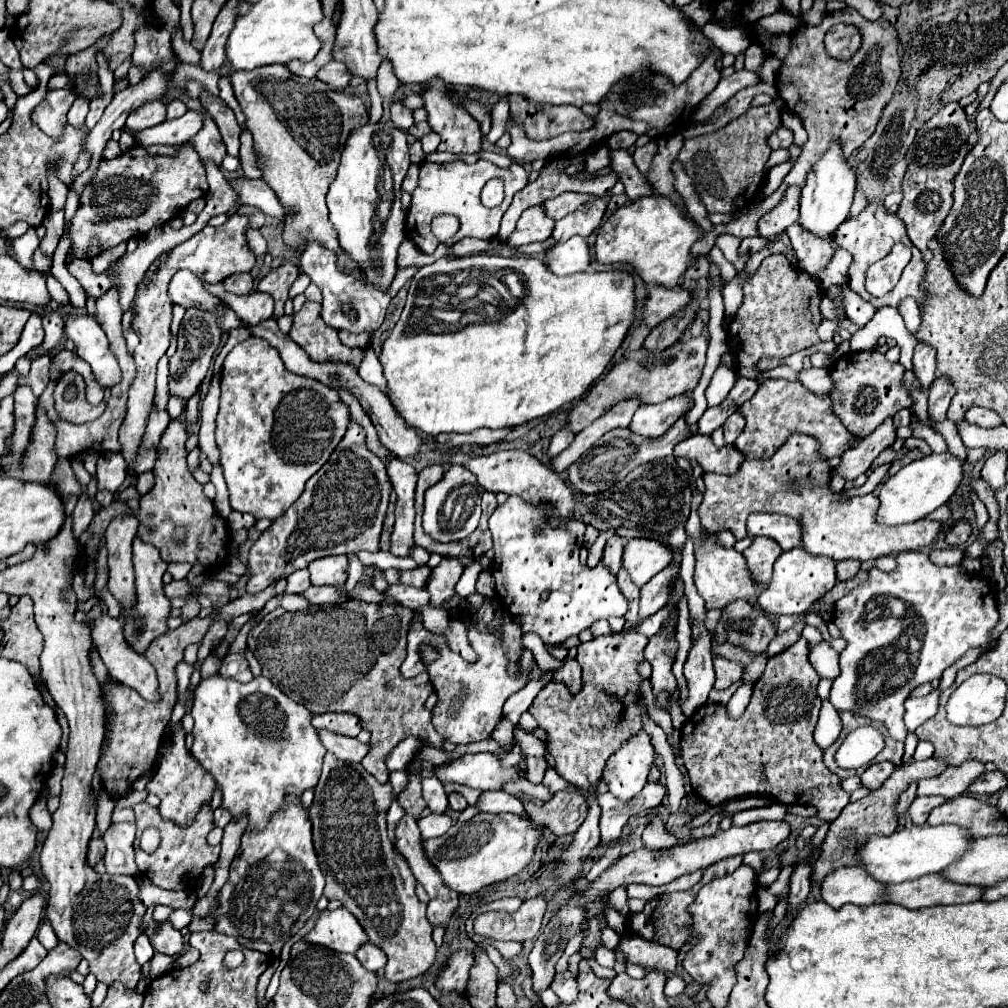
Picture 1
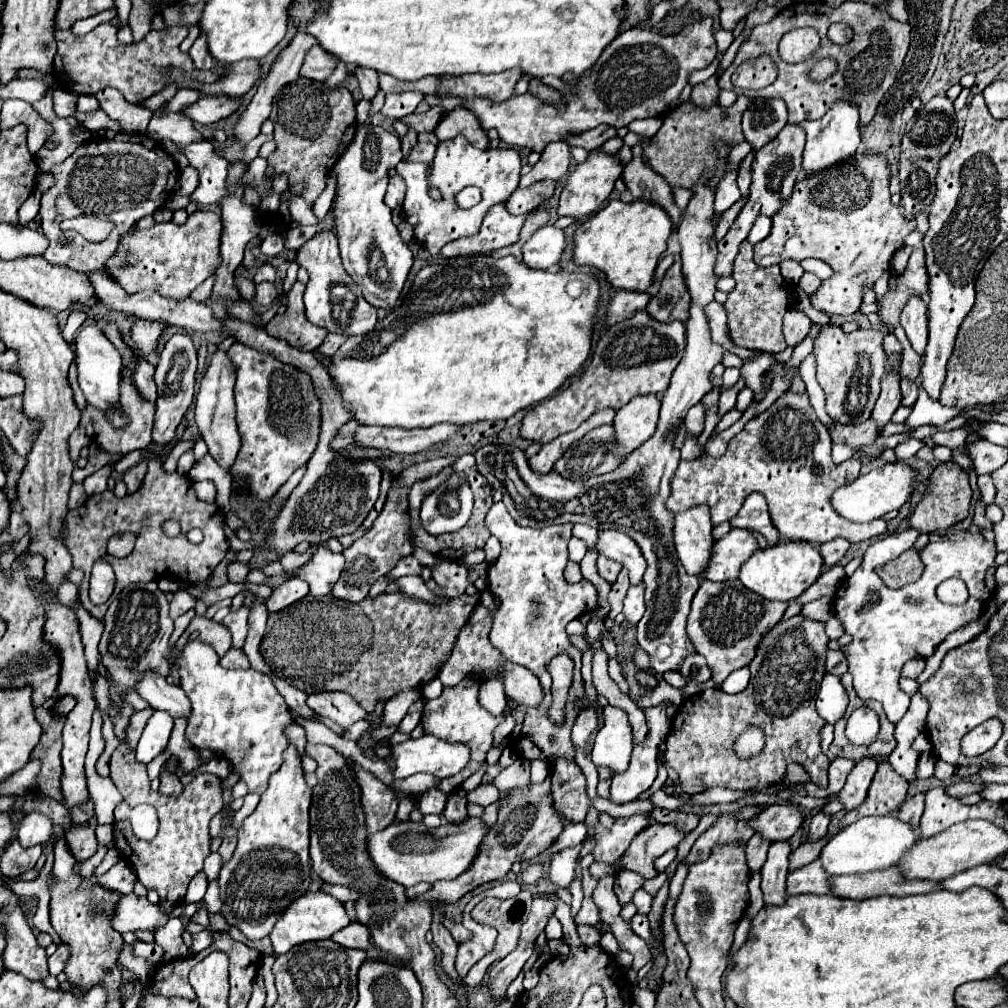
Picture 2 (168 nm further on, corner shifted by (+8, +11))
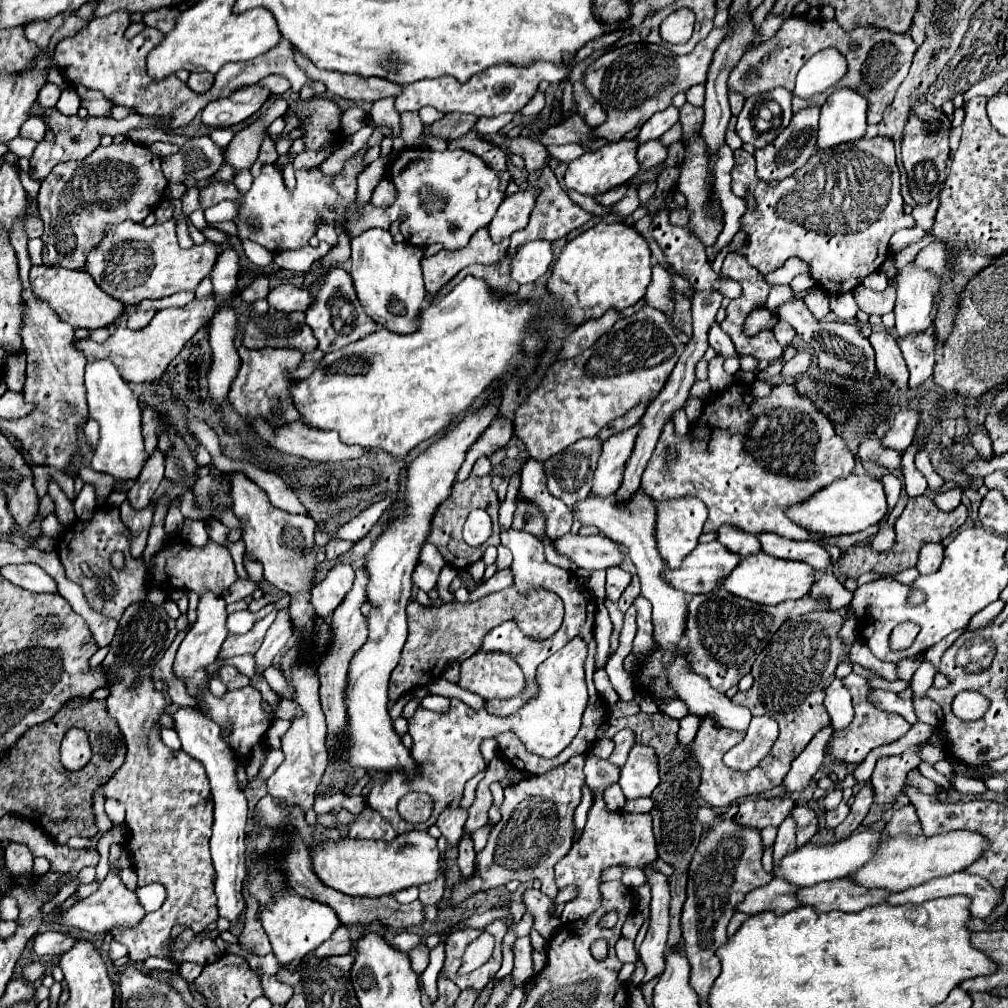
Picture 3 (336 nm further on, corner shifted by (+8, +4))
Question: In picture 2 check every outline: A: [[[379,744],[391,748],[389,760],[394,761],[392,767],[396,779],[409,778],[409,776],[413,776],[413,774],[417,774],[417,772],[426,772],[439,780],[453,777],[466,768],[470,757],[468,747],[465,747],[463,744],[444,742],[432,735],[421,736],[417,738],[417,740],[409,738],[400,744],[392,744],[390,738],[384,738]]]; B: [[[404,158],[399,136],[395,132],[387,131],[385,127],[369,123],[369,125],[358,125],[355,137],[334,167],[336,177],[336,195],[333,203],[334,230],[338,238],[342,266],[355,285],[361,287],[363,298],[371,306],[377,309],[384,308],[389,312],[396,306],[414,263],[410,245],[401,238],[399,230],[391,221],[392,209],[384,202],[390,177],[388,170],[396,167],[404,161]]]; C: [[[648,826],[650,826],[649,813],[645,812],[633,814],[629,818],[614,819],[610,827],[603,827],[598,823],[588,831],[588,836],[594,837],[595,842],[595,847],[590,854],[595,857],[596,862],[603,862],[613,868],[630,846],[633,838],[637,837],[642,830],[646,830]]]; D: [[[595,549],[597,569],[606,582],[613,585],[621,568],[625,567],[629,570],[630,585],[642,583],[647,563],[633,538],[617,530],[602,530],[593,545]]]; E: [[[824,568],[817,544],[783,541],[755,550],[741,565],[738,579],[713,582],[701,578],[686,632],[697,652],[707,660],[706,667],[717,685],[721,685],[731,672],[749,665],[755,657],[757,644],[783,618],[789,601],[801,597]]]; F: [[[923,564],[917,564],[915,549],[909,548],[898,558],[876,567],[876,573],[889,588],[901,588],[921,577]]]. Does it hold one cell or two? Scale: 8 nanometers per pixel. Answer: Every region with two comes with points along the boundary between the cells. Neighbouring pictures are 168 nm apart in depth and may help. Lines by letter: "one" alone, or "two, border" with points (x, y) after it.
A: one
B: one
C: one
D: two, border (597, 555), (601, 554), (609, 557), (623, 567)
E: two, border (738, 578), (748, 589), (766, 599), (777, 599), (788, 603)
F: one

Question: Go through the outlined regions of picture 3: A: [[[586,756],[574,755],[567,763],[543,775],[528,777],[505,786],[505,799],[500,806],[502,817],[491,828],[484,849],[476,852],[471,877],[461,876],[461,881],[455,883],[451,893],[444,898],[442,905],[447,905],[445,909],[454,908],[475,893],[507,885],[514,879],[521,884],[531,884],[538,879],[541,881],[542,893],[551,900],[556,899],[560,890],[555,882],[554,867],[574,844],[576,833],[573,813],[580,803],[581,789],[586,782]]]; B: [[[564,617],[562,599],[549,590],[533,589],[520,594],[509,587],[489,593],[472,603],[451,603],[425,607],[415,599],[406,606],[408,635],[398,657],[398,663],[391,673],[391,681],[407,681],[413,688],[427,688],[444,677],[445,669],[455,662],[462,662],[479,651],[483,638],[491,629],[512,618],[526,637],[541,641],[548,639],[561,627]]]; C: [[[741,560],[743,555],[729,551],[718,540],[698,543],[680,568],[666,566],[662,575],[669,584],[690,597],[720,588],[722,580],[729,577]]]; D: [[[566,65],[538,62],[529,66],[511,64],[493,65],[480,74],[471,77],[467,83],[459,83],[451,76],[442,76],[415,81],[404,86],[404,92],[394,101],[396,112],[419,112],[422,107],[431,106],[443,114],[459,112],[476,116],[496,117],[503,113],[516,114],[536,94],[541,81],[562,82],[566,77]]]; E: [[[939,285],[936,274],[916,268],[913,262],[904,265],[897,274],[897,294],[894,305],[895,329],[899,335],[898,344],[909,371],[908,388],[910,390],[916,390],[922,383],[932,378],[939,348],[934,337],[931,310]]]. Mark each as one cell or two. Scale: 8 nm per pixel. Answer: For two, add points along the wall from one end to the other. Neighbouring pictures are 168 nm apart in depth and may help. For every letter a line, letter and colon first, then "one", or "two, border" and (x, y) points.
A: one
B: one
C: one
D: one
E: two, border (932, 326), (929, 326), (922, 332), (899, 338)

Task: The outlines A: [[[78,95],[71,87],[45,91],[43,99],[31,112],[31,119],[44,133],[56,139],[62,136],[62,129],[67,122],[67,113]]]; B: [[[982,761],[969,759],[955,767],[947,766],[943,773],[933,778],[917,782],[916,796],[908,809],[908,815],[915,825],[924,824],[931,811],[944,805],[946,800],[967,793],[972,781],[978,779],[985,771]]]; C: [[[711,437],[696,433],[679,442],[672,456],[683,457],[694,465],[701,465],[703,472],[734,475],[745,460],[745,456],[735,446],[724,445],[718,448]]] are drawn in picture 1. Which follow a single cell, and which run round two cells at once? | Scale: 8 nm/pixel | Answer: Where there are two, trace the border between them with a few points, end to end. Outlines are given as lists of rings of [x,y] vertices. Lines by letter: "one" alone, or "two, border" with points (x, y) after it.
A: one
B: two, border (916, 796), (942, 795), (946, 799)
C: one

